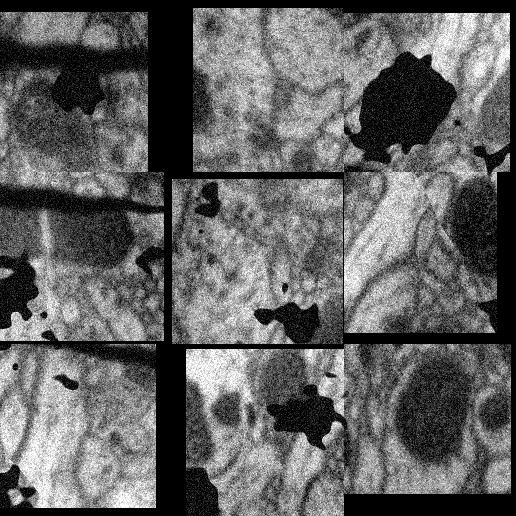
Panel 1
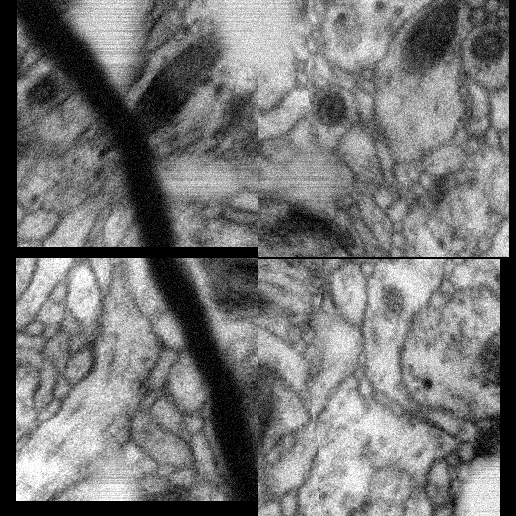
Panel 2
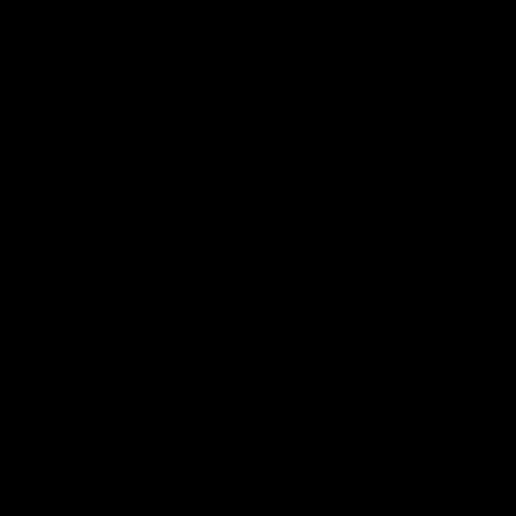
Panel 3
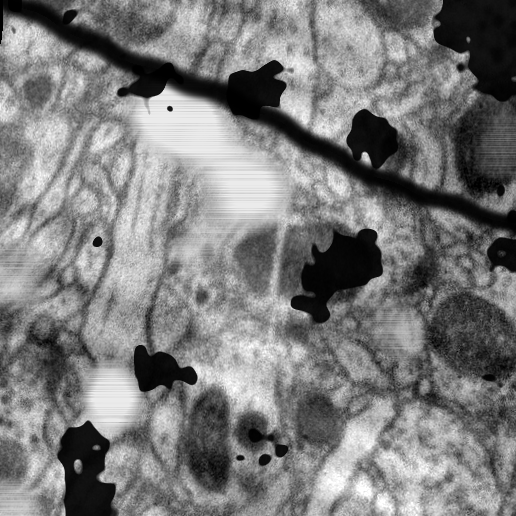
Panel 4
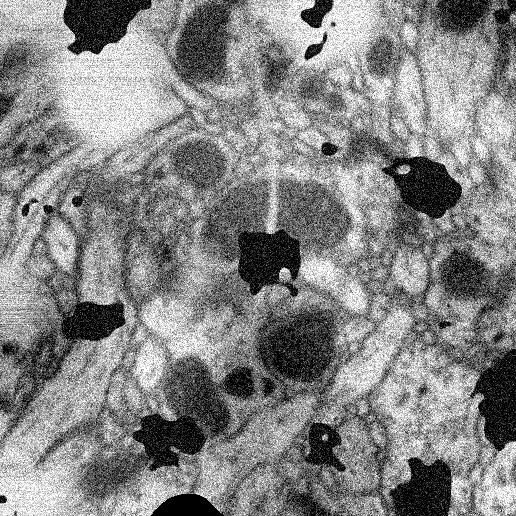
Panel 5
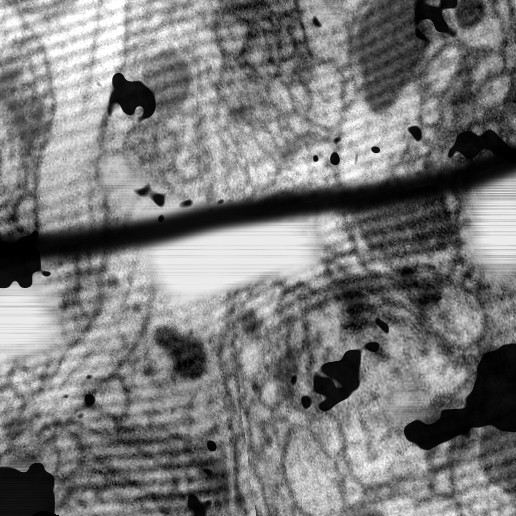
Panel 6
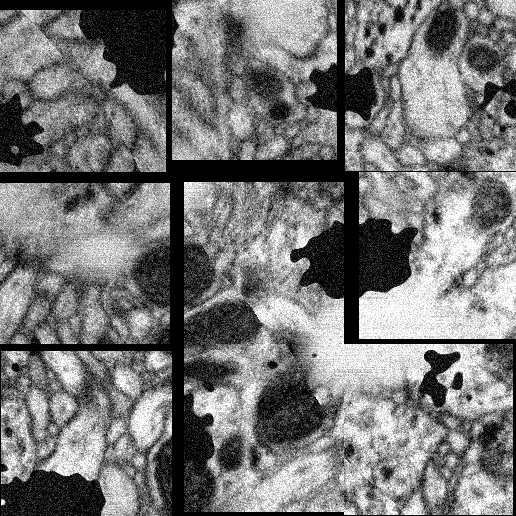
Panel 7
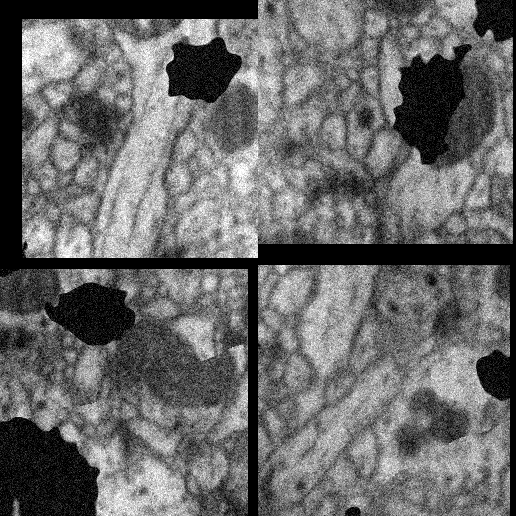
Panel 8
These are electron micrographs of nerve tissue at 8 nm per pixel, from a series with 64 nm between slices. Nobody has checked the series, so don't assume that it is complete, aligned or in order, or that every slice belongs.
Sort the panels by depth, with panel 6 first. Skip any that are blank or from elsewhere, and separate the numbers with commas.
6, 8, 4, 1, 5, 2, 7

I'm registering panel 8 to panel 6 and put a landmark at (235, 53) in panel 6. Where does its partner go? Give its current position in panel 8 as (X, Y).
(293, 96)

